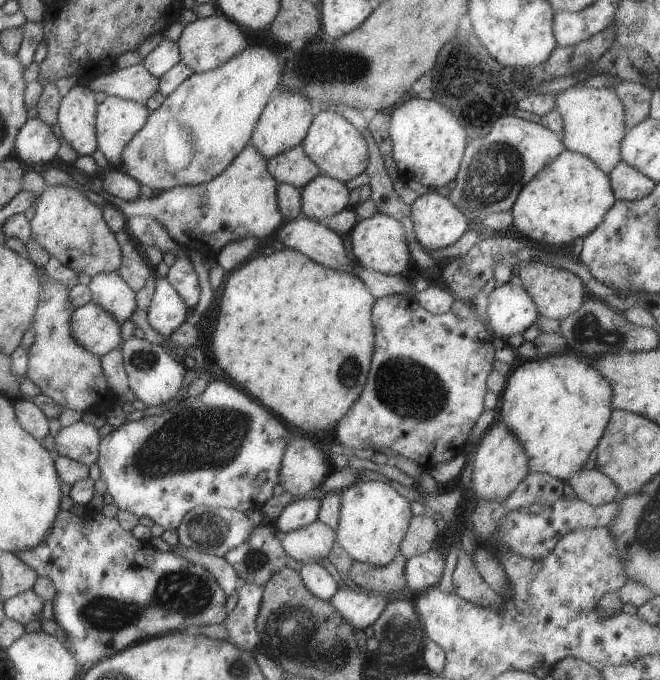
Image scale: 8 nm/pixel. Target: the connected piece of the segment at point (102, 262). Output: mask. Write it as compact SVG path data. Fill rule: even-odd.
M64 185L47 186L35 204L34 217L29 221L32 237L52 257L91 278L100 273L118 272L123 254L116 235L104 220L102 208L79 190Z

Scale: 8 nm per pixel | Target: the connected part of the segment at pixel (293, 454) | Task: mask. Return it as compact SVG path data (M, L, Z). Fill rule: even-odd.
M304 436L292 438L282 459L279 484L296 498L318 490L333 472L330 460Z

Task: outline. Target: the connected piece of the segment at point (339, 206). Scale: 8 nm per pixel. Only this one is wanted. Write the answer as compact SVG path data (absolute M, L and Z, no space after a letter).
M320 174L301 189L302 214L326 221L350 206L349 192L345 182Z

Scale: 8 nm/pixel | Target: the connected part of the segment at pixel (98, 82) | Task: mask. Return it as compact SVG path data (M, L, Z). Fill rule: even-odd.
M142 62L127 68L115 68L112 72L98 75L87 85L94 92L104 92L142 104L159 90L159 78L152 76Z

